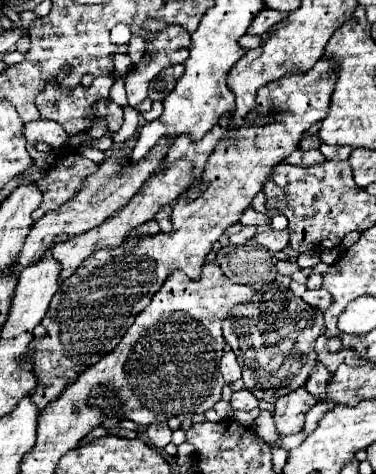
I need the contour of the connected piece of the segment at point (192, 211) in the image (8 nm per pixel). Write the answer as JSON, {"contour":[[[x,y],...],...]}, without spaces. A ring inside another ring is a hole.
{"contour":[[[321,58],[319,64],[315,64],[311,72],[303,72],[303,76],[287,76],[259,88],[259,116],[267,116],[271,104],[281,110],[279,116],[271,120],[267,128],[241,126],[235,136],[227,136],[217,144],[201,174],[205,190],[201,190],[195,200],[189,200],[187,194],[179,196],[173,206],[173,230],[169,234],[159,232],[157,236],[127,238],[119,248],[101,248],[77,268],[75,276],[67,278],[67,284],[61,284],[41,320],[47,334],[33,338],[25,356],[37,376],[37,388],[29,396],[39,412],[55,400],[83,368],[97,364],[111,348],[115,348],[115,344],[119,344],[137,312],[149,306],[153,294],[173,270],[181,270],[191,280],[199,280],[205,256],[225,230],[239,222],[241,212],[263,188],[271,166],[283,162],[299,144],[301,134],[327,116],[331,88],[335,88],[333,84],[335,76]],[[67,352],[71,352],[71,356],[67,356]]]}

